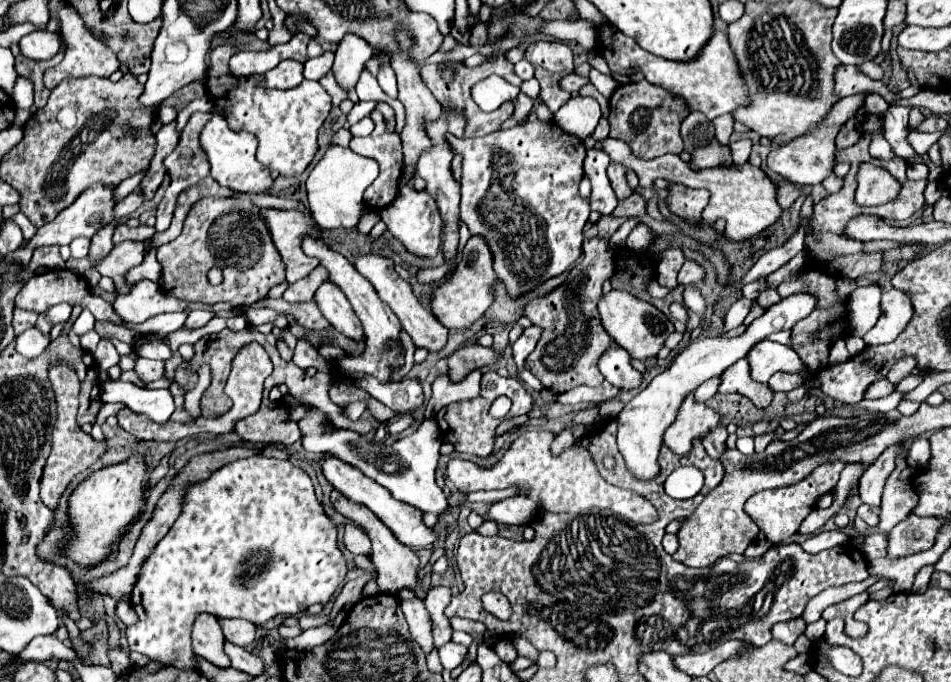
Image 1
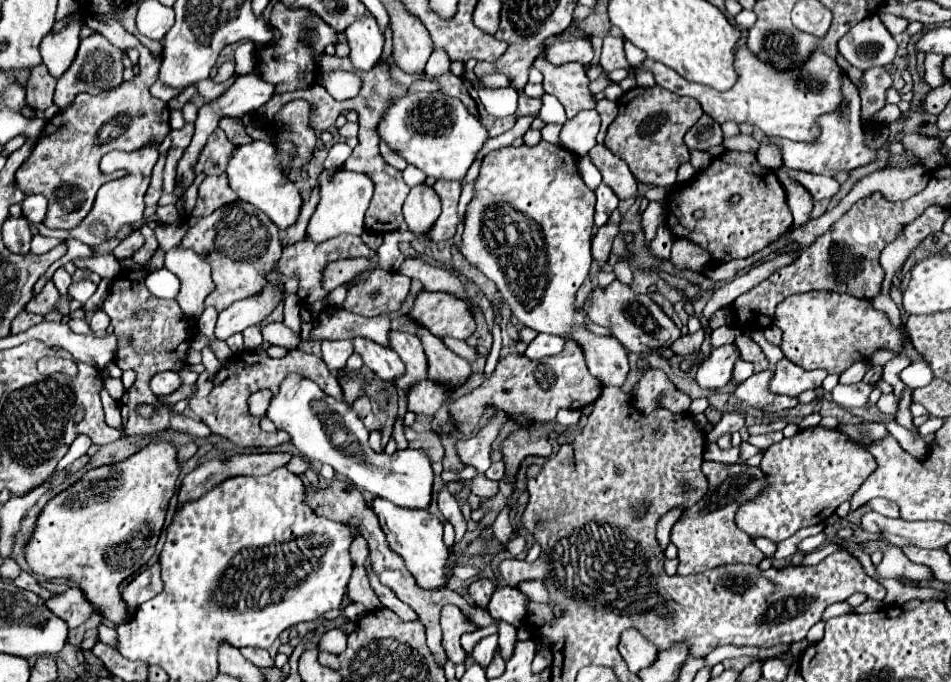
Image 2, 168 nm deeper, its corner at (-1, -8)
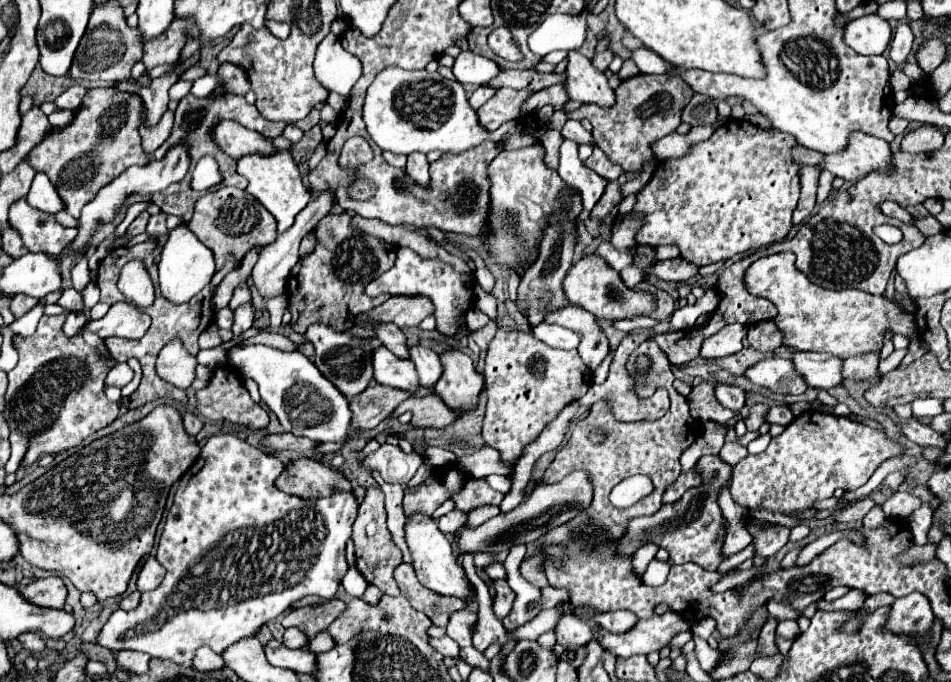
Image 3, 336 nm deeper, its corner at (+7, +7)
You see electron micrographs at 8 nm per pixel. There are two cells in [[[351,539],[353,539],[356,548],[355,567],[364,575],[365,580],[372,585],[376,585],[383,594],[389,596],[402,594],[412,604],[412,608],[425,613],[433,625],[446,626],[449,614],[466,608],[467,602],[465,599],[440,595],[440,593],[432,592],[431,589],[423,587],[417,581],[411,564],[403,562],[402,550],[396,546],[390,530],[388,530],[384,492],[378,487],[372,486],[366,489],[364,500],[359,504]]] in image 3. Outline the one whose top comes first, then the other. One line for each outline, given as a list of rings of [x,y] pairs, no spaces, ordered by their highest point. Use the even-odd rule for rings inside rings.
[[[368,487],[364,500],[359,504],[356,519],[353,524],[351,539],[356,548],[356,568],[365,580],[372,585],[376,585],[383,594],[389,596],[399,596],[398,585],[393,577],[393,570],[403,562],[402,550],[396,546],[390,530],[387,526],[387,514],[385,511],[384,492],[378,487]]]
[[[401,562],[393,570],[395,583],[403,597],[408,599],[413,609],[425,613],[433,625],[446,626],[449,614],[465,609],[467,602],[456,596],[440,595],[431,589],[423,587],[415,577],[411,564]]]

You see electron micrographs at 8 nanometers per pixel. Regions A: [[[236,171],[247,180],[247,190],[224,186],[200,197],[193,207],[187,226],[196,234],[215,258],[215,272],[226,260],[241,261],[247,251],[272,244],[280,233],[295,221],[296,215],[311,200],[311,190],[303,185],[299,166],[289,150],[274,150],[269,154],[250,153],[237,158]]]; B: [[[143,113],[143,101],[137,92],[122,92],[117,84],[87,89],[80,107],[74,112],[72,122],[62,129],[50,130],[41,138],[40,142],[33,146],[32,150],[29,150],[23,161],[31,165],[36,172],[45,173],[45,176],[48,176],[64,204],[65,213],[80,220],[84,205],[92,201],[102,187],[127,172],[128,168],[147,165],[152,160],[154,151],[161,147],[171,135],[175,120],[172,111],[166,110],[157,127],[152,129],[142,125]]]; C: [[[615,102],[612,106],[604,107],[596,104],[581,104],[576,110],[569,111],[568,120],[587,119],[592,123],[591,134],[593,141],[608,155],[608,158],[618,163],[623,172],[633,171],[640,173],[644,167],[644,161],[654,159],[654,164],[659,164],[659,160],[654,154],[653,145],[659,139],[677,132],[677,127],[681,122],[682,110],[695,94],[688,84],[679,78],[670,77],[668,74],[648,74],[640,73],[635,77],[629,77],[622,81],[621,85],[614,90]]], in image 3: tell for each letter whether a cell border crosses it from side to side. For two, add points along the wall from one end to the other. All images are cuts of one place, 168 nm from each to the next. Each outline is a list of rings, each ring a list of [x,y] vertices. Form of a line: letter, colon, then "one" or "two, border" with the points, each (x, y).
A: two, border (246, 192), (273, 217), (278, 234)
B: two, border (142, 125), (138, 129), (141, 149), (151, 157)
C: one

